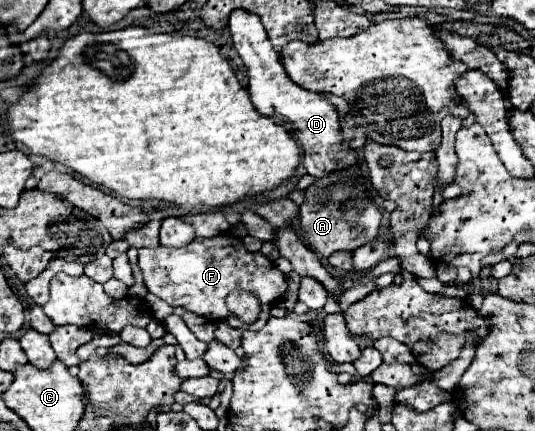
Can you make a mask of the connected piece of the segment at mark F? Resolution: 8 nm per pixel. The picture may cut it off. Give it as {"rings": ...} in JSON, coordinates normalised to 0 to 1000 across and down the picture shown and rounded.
{"rings":[[[415,543],[400,552],[366,552],[366,561],[344,575],[314,575],[314,571],[269,575],[262,580],[258,617],[265,622],[269,659],[284,682],[303,691],[310,705],[340,710],[351,724],[385,738],[389,747],[404,747],[400,738],[407,738],[407,747],[430,738],[419,696],[434,673],[452,668],[475,677],[490,701],[490,724],[482,747],[464,761],[479,770],[501,747],[508,705],[516,705],[538,668],[535,640],[512,617],[512,608],[505,608],[486,585],[479,589],[464,585],[452,557],[434,543]]]}

